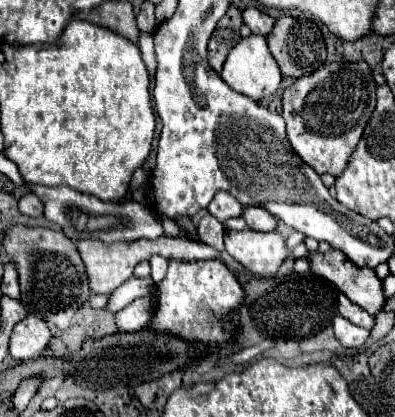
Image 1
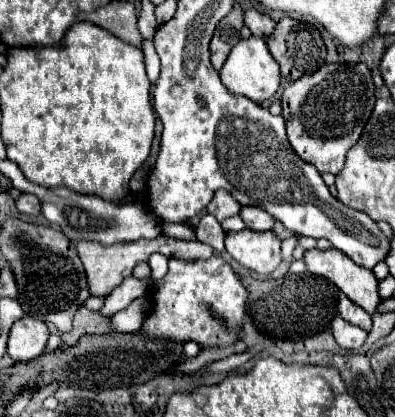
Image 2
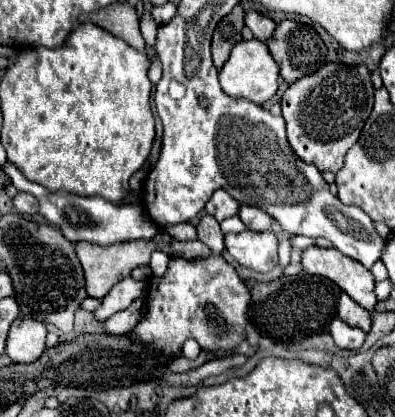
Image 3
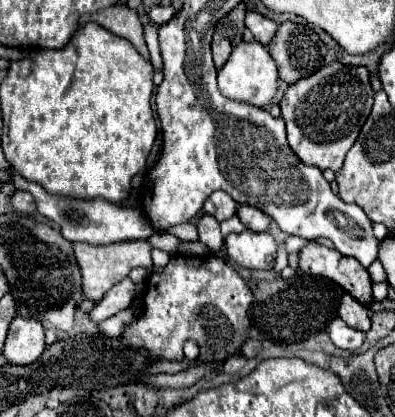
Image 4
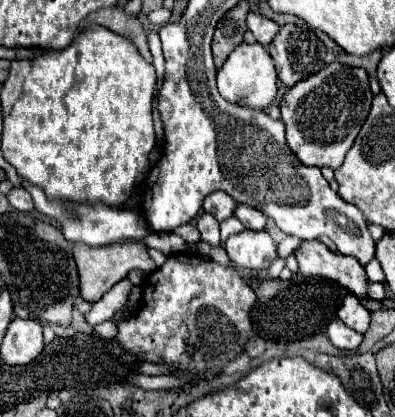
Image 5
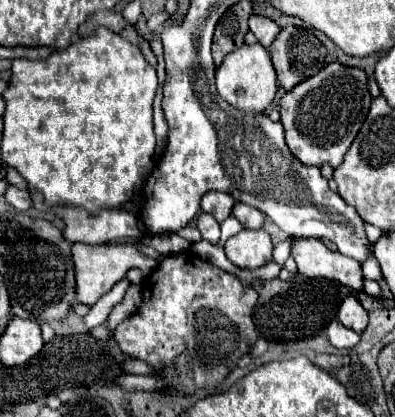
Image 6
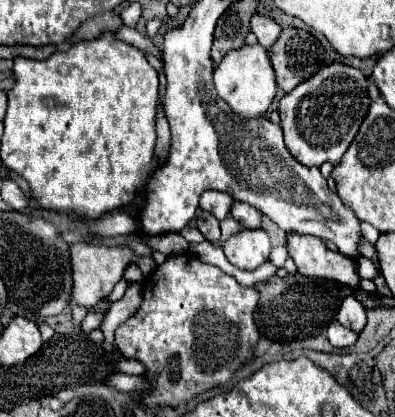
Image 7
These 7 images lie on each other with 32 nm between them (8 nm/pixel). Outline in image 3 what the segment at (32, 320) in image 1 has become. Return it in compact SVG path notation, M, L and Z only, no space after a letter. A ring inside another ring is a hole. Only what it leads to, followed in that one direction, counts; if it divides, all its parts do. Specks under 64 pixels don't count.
M18 318L12 322L6 340L6 356L16 364L30 364L46 348L46 328L32 318Z

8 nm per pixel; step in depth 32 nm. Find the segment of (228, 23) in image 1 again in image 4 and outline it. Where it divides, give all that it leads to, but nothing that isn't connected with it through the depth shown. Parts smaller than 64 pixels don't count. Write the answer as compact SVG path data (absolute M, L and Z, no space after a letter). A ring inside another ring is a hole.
M240 2L232 12L228 12L218 24L212 40L212 54L216 68L222 68L222 64L228 60L232 52L232 44L242 42L244 32L244 16L246 16L246 4Z

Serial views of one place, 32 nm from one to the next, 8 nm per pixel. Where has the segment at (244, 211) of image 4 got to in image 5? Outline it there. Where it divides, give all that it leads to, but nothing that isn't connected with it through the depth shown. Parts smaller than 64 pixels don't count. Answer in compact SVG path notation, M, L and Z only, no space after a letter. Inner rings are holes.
M238 204L234 210L234 216L244 224L244 228L250 228L250 230L264 230L266 226L266 216L260 210L246 204Z

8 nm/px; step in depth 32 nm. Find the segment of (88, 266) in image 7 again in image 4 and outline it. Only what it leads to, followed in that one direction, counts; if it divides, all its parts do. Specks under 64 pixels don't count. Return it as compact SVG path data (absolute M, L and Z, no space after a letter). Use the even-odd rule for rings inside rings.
M132 240L132 242L120 242L120 244L112 244L112 246L90 246L84 242L76 242L74 244L74 256L80 264L80 272L82 272L82 290L84 296L88 300L102 300L102 296L120 280L124 280L128 276L128 272L132 268L146 268L148 272L152 272L152 258L150 258L150 250L152 246L146 240Z

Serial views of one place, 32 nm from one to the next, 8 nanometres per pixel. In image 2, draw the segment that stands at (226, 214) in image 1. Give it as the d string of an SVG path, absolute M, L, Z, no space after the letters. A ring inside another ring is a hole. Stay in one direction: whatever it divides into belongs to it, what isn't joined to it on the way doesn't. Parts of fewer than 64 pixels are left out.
M218 190L214 194L214 198L210 200L210 204L206 206L208 214L212 214L218 222L222 222L224 218L230 218L230 216L236 216L240 212L240 208L242 206L224 190Z

